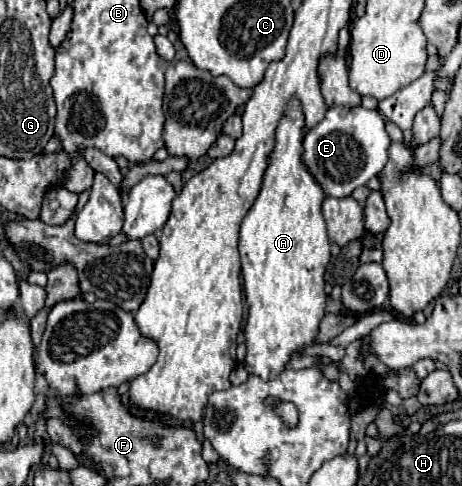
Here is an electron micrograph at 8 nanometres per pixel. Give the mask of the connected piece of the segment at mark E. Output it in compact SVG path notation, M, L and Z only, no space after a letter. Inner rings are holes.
M335 105L335 107L329 107L323 121L319 121L305 135L303 161L307 163L309 171L313 173L313 177L317 179L317 183L323 187L323 191L329 197L349 197L353 189L363 187L371 177L375 177L385 167L389 143L391 143L391 139L385 133L385 123L383 123L383 117L379 115L379 111L369 111L361 105L357 105L357 107Z

